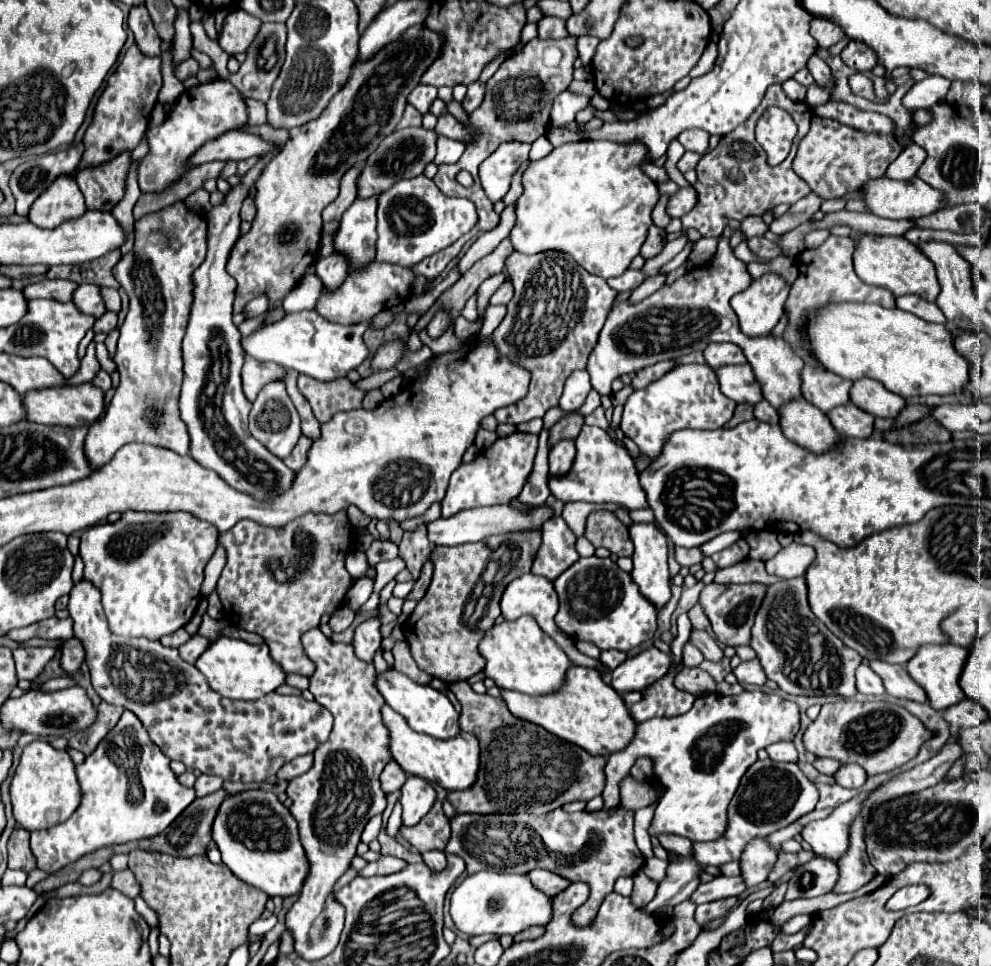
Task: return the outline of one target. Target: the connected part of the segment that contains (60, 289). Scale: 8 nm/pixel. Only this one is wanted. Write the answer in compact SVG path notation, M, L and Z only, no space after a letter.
M42 280L42 282L34 282L28 284L22 294L26 300L32 298L52 298L58 302L70 302L72 300L72 292L78 284L70 282L70 280Z

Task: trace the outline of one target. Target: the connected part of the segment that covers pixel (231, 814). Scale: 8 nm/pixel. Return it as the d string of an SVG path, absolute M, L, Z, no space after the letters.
M248 790L228 796L214 820L212 840L222 852L222 862L250 886L264 890L268 896L300 894L310 862L298 838L298 826L290 810L278 802L274 792Z

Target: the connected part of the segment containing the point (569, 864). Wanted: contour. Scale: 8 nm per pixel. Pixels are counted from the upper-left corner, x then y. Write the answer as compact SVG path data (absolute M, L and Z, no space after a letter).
M616 806L610 812L564 812L562 808L556 808L548 814L536 816L536 814L456 814L450 820L452 836L446 844L446 854L458 854L466 862L466 872L476 874L484 870L486 866L492 866L500 872L514 872L514 874L526 874L532 868L546 868L570 882L586 882L590 886L590 898L584 902L574 914L572 922L576 926L590 926L598 914L598 908L602 900L614 892L614 882L618 876L634 876L640 866L644 864L644 856L640 854L636 840L634 840L634 810L628 810L624 806Z

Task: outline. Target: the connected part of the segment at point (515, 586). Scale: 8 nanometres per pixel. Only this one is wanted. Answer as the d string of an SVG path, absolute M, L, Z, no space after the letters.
M524 574L524 576L520 576L520 578L514 578L514 580L506 586L506 590L504 590L504 594L502 594L500 608L502 608L502 616L504 616L506 620L516 620L516 618L520 618L520 616L524 616L524 614L534 616L536 622L538 622L538 626L568 654L568 658L570 658L574 664L596 668L596 670L602 672L604 680L610 682L610 672L604 668L604 664L602 664L600 660L592 660L592 658L584 656L584 654L576 648L574 640L556 626L554 614L558 612L558 596L556 596L556 590L554 590L554 586L552 586L550 580L546 580L546 578L542 578L542 576L536 576L536 574Z

